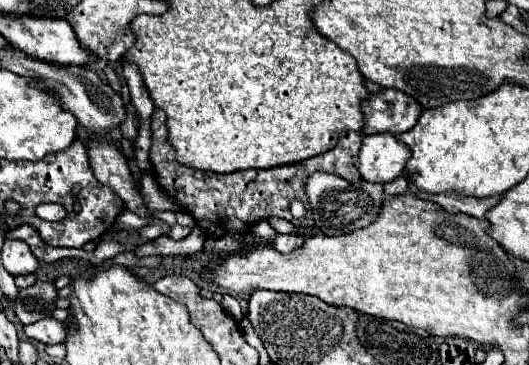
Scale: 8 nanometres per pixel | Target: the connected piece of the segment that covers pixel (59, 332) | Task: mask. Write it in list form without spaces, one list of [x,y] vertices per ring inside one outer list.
[[[49,317],[49,319],[41,319],[37,323],[25,325],[23,331],[29,339],[37,339],[37,341],[49,345],[49,343],[65,341],[65,327],[67,327],[67,321],[55,321],[53,317]]]

